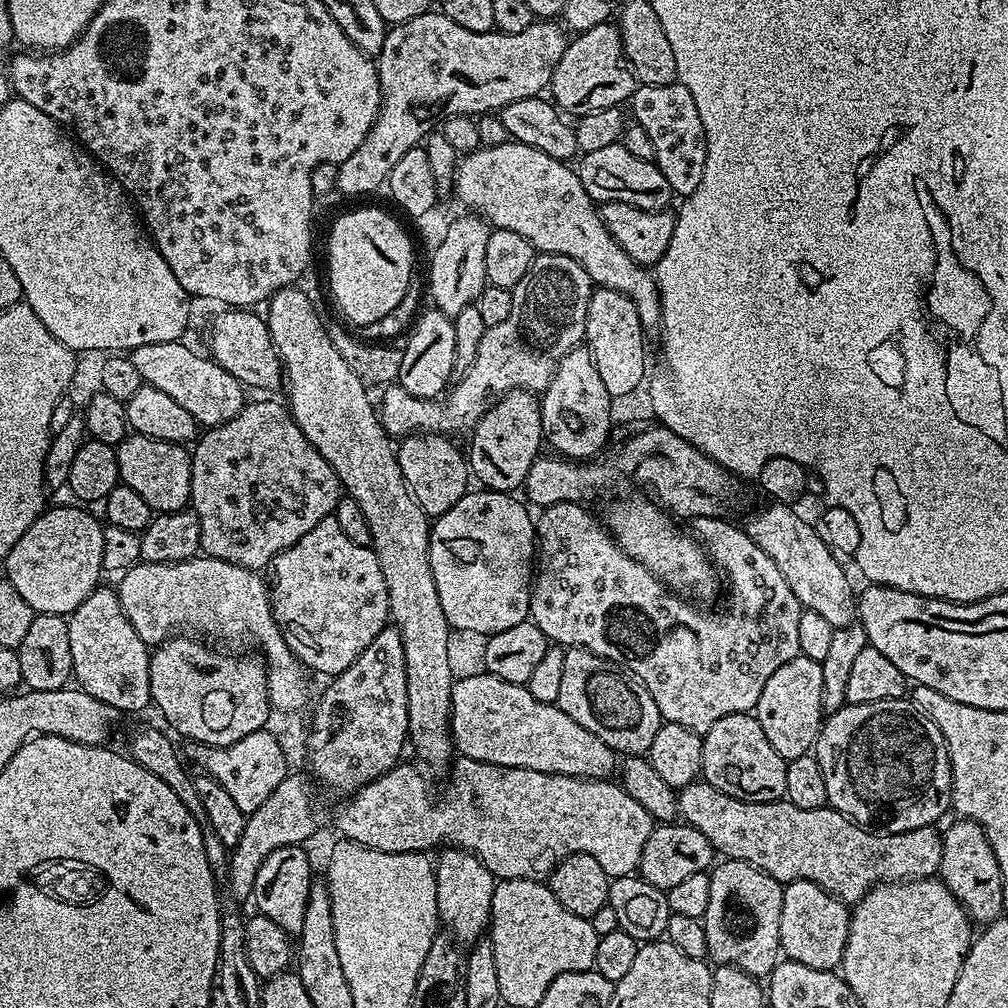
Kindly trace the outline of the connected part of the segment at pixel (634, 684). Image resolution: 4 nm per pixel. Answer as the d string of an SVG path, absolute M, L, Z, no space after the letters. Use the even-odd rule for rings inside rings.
M569 647L565 651L566 663L562 666L562 686L558 690L556 704L578 726L586 726L590 734L598 734L606 746L610 746L617 754L644 754L647 753L650 742L654 742L654 734L658 734L661 726L660 711L658 706L654 706L654 698L650 698L650 690L633 672L623 668L621 664L616 664L613 660L608 660L605 656L594 654L585 648Z

